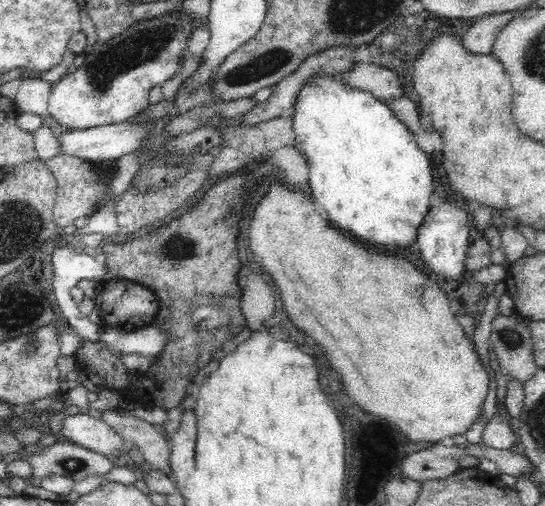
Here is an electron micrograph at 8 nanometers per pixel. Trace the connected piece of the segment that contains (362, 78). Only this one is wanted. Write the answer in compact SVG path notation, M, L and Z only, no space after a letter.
M355 63L338 78L343 84L371 93L381 102L407 97L397 75L377 63Z

